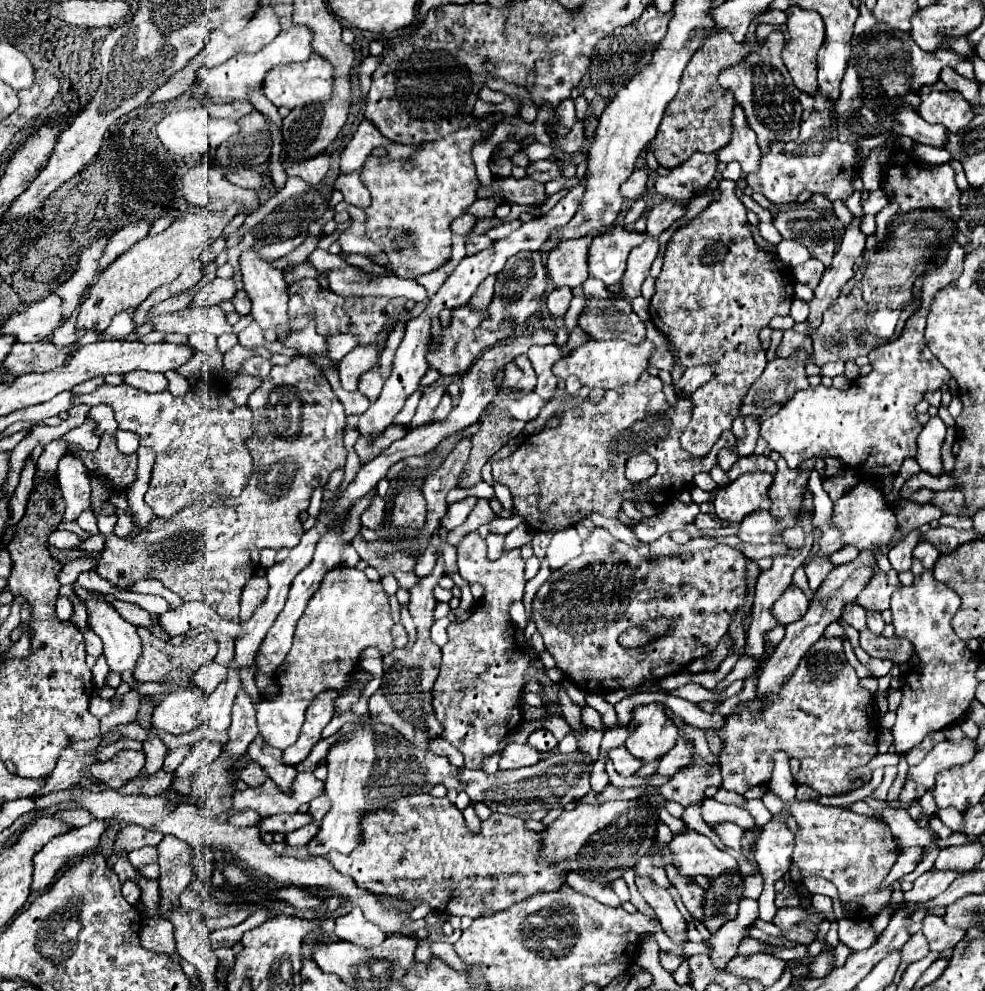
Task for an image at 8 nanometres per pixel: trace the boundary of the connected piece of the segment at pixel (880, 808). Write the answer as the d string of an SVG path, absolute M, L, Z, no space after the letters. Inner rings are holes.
M871 795L863 799L873 811L881 813L885 823L891 827L893 837L897 839L897 845L903 847L911 847L911 845L927 845L931 841L931 831L927 827L917 827L917 823L909 817L909 813L905 809L893 809L889 807L887 801L879 801L873 799Z

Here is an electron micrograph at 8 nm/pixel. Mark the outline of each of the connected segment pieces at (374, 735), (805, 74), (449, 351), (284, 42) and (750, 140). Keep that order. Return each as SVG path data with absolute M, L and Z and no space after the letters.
M367 723L355 729L355 733L345 735L345 741L329 751L327 771L325 795L331 801L331 809L323 817L319 833L307 845L313 857L323 857L331 849L351 853L359 843L361 813L385 807L391 799L409 793L423 793L423 789L431 789L437 783L443 783L447 789L465 791L463 781L457 779L459 769L453 767L447 757L417 749L389 725Z
M791 5L787 9L787 31L789 31L789 41L785 43L783 51L781 51L781 59L785 63L785 67L789 69L791 77L793 77L793 83L803 91L803 93L809 93L809 95L815 95L817 93L817 65L815 65L815 57L817 57L817 51L821 49L823 45L823 39L825 39L825 27L823 27L823 19L819 13L813 13L813 11L803 11L801 7L797 5Z
M467 305L453 309L453 317L451 317L451 325L441 331L441 341L437 349L429 349L427 353L427 363L433 369L439 369L443 375L453 375L453 373L463 373L471 367L471 363L483 353L483 349L495 345L497 341L511 337L513 329L507 327L507 321L503 321L503 325L499 327L499 331L483 331L479 329L481 321L487 317L485 311L471 311Z
M291 25L287 31L281 31L269 45L265 45L257 53L239 53L225 61L223 65L215 69L201 67L197 71L197 83L207 93L207 97L215 101L243 101L249 97L249 93L259 93L263 79L267 71L271 71L277 65L289 65L289 63L303 63L313 53L313 31L305 25Z
M741 105L733 107L733 137L725 149L717 151L717 159L723 163L737 161L745 173L757 171L761 157L761 149L757 145L757 137L753 129L749 129L749 123L745 121L745 113Z

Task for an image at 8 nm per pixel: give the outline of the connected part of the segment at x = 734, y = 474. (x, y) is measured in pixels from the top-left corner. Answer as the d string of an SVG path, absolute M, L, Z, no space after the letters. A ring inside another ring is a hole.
M769 455L741 457L741 459L735 461L735 465L731 465L731 469L727 471L727 477L731 481L735 481L739 475L751 473L751 471L769 471L769 473L775 473L775 461Z

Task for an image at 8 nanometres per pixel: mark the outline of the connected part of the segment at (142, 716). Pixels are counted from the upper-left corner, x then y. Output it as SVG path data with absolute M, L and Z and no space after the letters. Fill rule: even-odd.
M149 696L142 697L137 714L137 723L145 729L151 728L151 717L154 707Z

